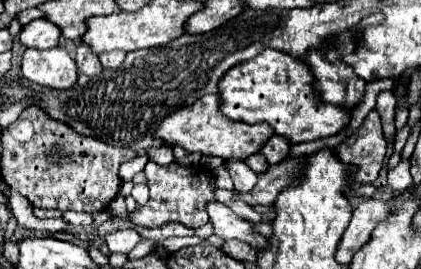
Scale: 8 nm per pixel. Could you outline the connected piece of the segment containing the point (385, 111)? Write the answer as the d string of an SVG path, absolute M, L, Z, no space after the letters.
M380 91L378 93L378 103L376 103L378 113L382 115L382 127L388 143L394 141L396 127L394 127L394 113L396 113L396 95L394 91Z

